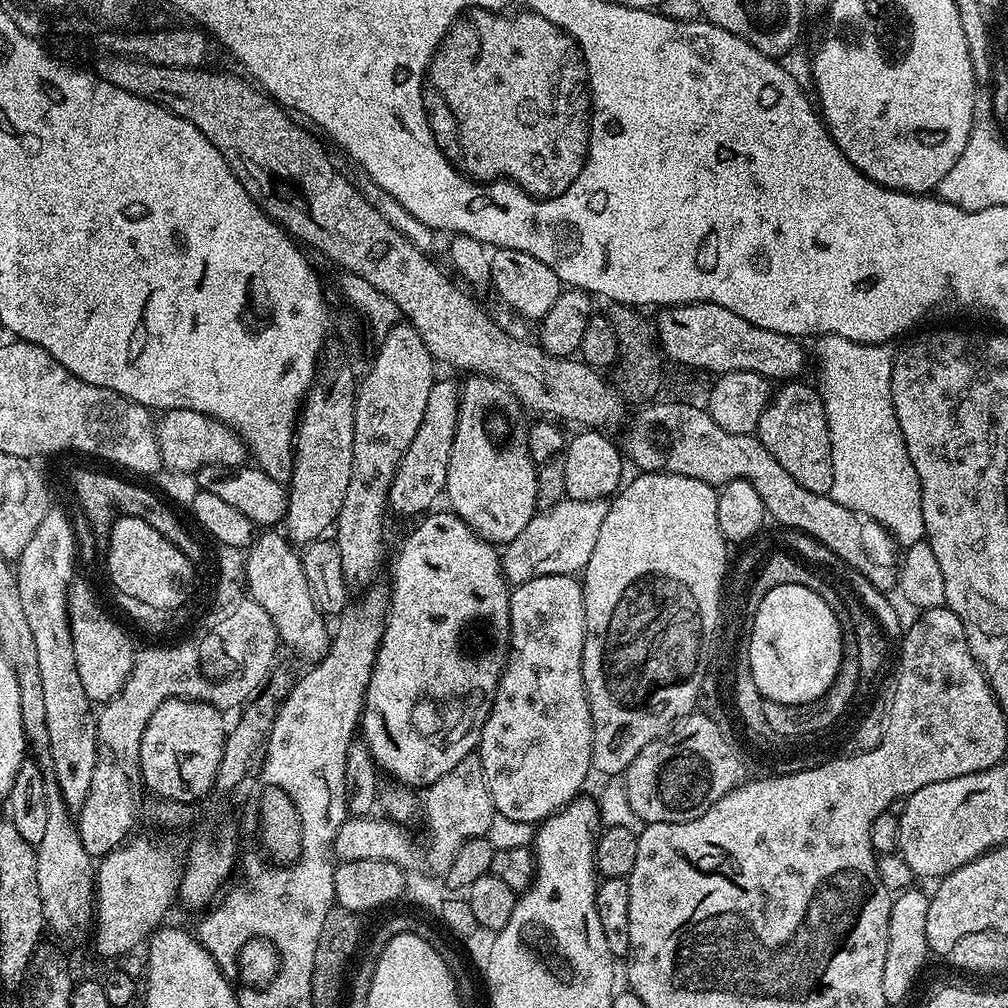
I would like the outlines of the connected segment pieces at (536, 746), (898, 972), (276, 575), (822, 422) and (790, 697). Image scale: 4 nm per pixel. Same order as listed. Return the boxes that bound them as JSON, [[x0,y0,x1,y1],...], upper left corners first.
[[478,576,592,825],[882,887,930,1006],[245,530,333,662],[755,382,834,494],[746,584,844,704]]

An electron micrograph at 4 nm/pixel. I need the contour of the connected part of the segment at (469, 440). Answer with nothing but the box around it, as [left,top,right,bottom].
[444,374,538,546]

